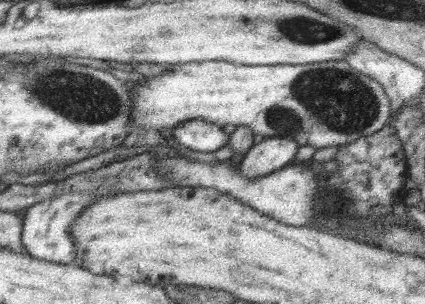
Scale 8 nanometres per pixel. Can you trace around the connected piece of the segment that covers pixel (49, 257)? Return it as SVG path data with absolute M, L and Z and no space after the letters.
M65 192L61 196L53 196L50 199L42 200L37 204L33 204L27 208L22 219L21 244L28 256L38 260L45 260L56 264L70 265L75 263L76 254L74 244L68 232L69 225L72 220L82 211L83 207L88 207L91 203L95 203L97 199L104 199L107 195L113 195L112 192L106 194L96 194L96 192Z

